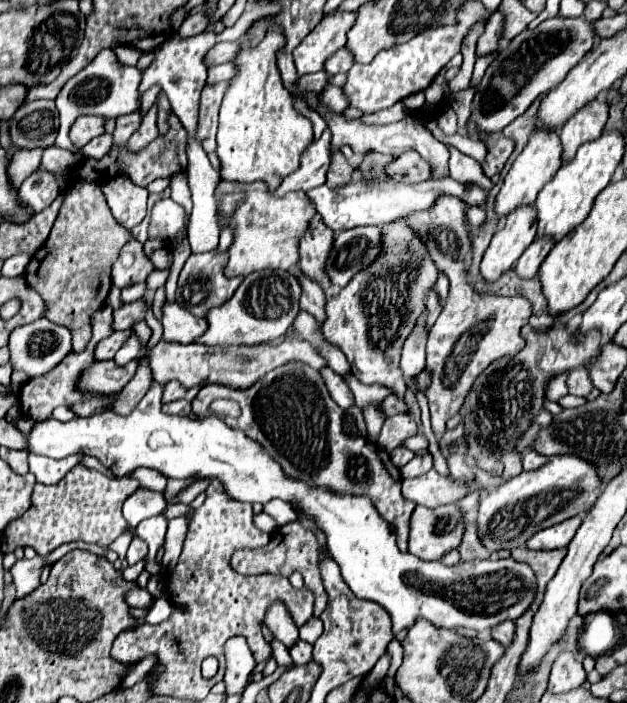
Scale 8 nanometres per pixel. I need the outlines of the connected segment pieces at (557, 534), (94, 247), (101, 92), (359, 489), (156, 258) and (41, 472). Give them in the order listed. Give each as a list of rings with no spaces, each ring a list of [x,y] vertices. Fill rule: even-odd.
[[[574,516],[574,518],[568,518],[556,526],[550,526],[546,530],[540,530],[538,534],[534,534],[534,538],[530,538],[526,542],[528,548],[534,548],[534,550],[554,550],[554,548],[564,548],[570,544],[570,540],[574,538],[578,526],[580,526],[580,518]]]
[[[94,182],[74,184],[64,198],[60,214],[52,226],[52,232],[30,260],[26,268],[26,282],[46,302],[46,318],[62,326],[70,326],[74,334],[74,352],[82,352],[92,338],[92,314],[106,304],[112,288],[110,270],[116,262],[122,246],[132,240],[132,232],[118,226],[114,220],[102,188]],[[36,266],[36,280],[28,278],[28,270]]]
[[[108,48],[102,50],[98,58],[86,64],[76,76],[68,78],[68,82],[62,86],[62,90],[56,96],[56,108],[60,112],[60,128],[58,128],[56,144],[60,148],[74,150],[68,138],[68,132],[78,116],[92,114],[92,116],[102,116],[102,118],[116,118],[116,116],[134,112],[140,106],[138,82],[140,82],[140,70],[136,66],[124,66],[118,62],[114,50],[108,50]]]
[[[288,362],[258,380],[250,392],[206,384],[192,400],[192,412],[196,418],[210,416],[210,404],[218,398],[230,398],[240,404],[242,414],[238,418],[222,416],[222,420],[230,428],[240,430],[258,442],[282,466],[288,478],[302,480],[316,488],[328,488],[334,494],[368,496],[378,514],[382,514],[382,518],[398,532],[398,548],[408,552],[408,520],[416,504],[404,500],[400,494],[400,470],[390,462],[388,452],[378,448],[378,444],[356,434],[346,434],[346,414],[330,398],[318,370],[302,362]]]
[[[158,248],[158,250],[152,250],[152,256],[150,256],[154,268],[168,268],[170,262],[172,262],[172,254],[168,248]]]
[[[80,452],[70,454],[70,456],[62,458],[62,460],[30,454],[28,462],[30,462],[30,472],[36,476],[38,482],[56,484],[68,474],[68,470],[72,470],[78,462],[82,462],[82,458],[86,458],[86,454],[80,454]]]

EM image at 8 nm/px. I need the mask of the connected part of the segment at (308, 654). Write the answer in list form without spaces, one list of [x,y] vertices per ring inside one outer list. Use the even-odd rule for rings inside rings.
[[[298,640],[294,646],[290,646],[290,656],[294,664],[306,664],[312,660],[312,644]]]

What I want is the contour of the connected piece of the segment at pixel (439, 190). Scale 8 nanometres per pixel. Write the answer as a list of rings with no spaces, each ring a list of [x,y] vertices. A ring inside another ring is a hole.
[[[444,178],[444,180],[426,180],[426,182],[418,182],[418,184],[366,184],[362,179],[356,179],[353,183],[338,188],[338,190],[330,190],[328,186],[318,186],[314,190],[310,190],[310,198],[316,204],[318,214],[324,218],[326,226],[336,230],[348,230],[348,228],[356,228],[356,226],[382,226],[386,222],[392,222],[396,218],[402,218],[410,212],[416,210],[426,210],[432,206],[434,198],[438,198],[438,194],[452,194],[458,196],[460,200],[468,202],[468,204],[478,204],[482,206],[486,200],[486,192],[472,184],[470,192],[464,188],[464,184],[452,180],[452,178]]]

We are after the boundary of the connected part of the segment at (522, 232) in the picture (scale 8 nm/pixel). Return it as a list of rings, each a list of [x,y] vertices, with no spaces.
[[[524,206],[522,210],[514,210],[514,214],[508,214],[504,226],[492,236],[492,242],[480,262],[482,278],[486,282],[498,280],[506,270],[514,266],[514,262],[532,242],[534,210],[530,210],[530,206]]]

